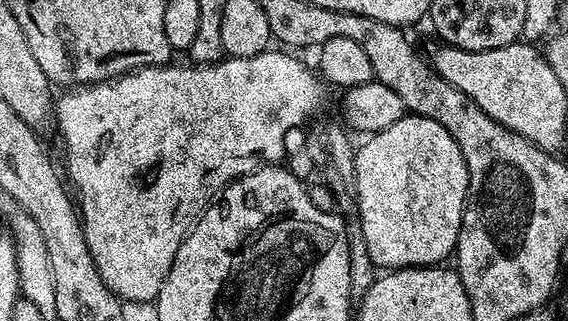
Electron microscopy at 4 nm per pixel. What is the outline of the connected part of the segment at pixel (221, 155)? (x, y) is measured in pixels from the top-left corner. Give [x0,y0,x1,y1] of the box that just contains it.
[53,48,325,304]

